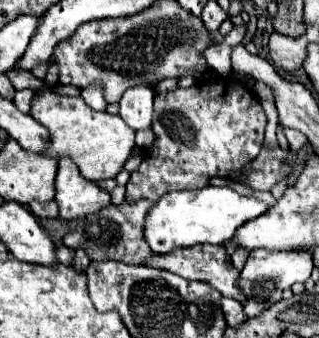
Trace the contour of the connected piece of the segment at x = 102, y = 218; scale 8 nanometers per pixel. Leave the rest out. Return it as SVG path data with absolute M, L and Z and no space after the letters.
M140 200L136 204L124 204L122 208L112 208L110 204L98 214L86 216L74 230L70 230L62 238L62 242L66 248L72 248L72 250L82 248L90 260L116 260L124 264L144 264L148 256L154 256L142 232L142 224L144 224L144 218L150 206L152 206L150 200Z

